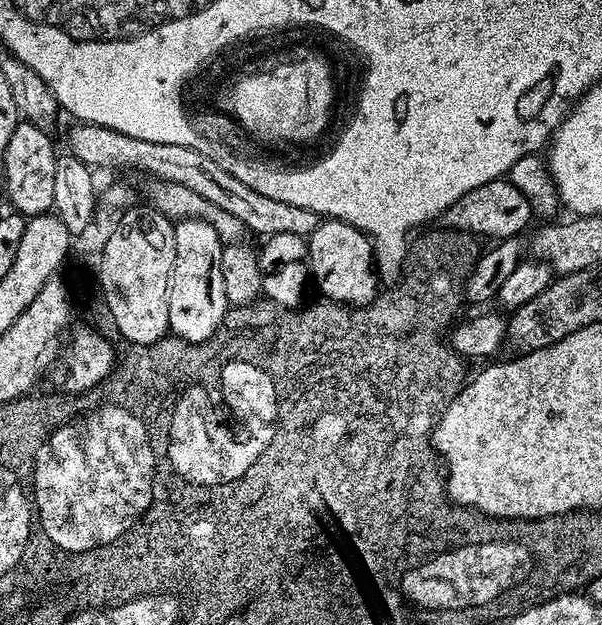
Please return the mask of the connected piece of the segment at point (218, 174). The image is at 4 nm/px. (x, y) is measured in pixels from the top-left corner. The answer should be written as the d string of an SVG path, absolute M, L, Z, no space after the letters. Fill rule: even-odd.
M87 123L73 124L68 133L67 152L86 163L89 169L141 169L152 179L182 183L182 187L190 187L194 195L202 195L206 203L214 203L229 215L234 215L243 223L249 234L257 233L260 239L274 235L298 235L309 237L321 223L321 216L314 211L306 211L302 207L294 207L291 203L282 203L278 199L266 199L259 191L246 187L230 171L222 171L214 159L206 159L202 151L194 151L190 147L178 147L174 143L150 143L146 139L134 139L130 135L122 135L113 129L101 125Z

